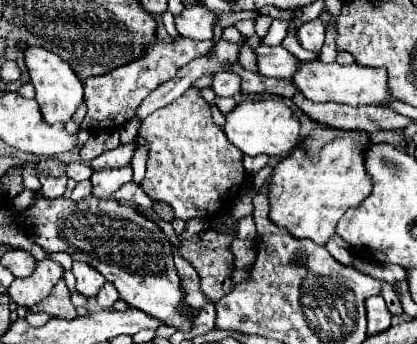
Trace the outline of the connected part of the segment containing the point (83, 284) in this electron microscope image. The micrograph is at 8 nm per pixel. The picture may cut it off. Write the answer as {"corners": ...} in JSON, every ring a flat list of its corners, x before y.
{"corners":[[73,263,73,273,77,279,75,289,85,297,95,297,99,293,101,285,105,283,103,275,99,275,99,271,89,267,87,263]]}

